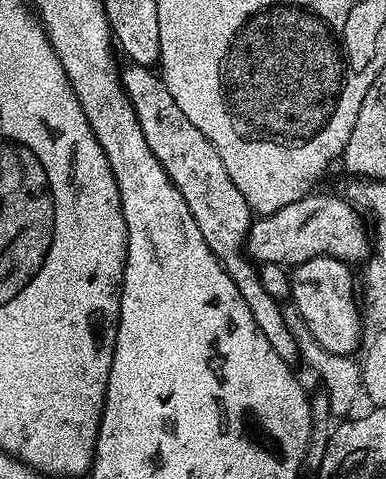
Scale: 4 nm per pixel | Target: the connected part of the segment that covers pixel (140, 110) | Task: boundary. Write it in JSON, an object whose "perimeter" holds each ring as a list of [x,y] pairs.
{"perimeter":[[[127,65],[121,71],[122,88],[140,122],[140,129],[148,148],[152,148],[152,156],[160,160],[164,172],[176,184],[192,220],[196,220],[200,233],[204,235],[204,244],[218,257],[218,263],[225,268],[228,276],[232,276],[232,284],[244,296],[244,304],[248,304],[248,312],[252,312],[252,320],[256,320],[256,328],[264,332],[268,344],[276,351],[280,360],[294,364],[299,361],[298,340],[295,331],[290,331],[286,318],[282,315],[279,299],[268,296],[264,292],[264,284],[260,284],[258,266],[248,257],[244,247],[250,231],[252,211],[248,200],[240,196],[240,188],[232,184],[232,176],[228,176],[228,168],[224,168],[224,160],[220,160],[220,152],[212,148],[212,140],[191,124],[188,116],[180,112],[176,100],[172,100],[172,92],[162,83],[161,73],[148,66]]]}

